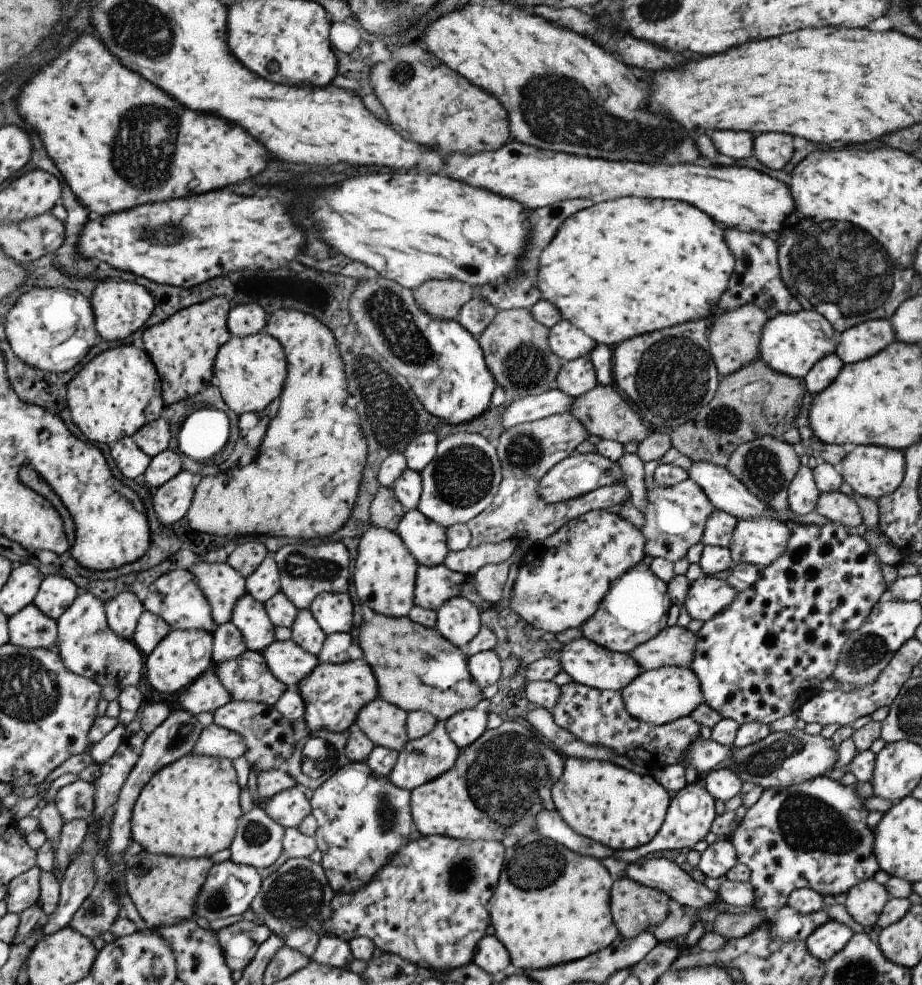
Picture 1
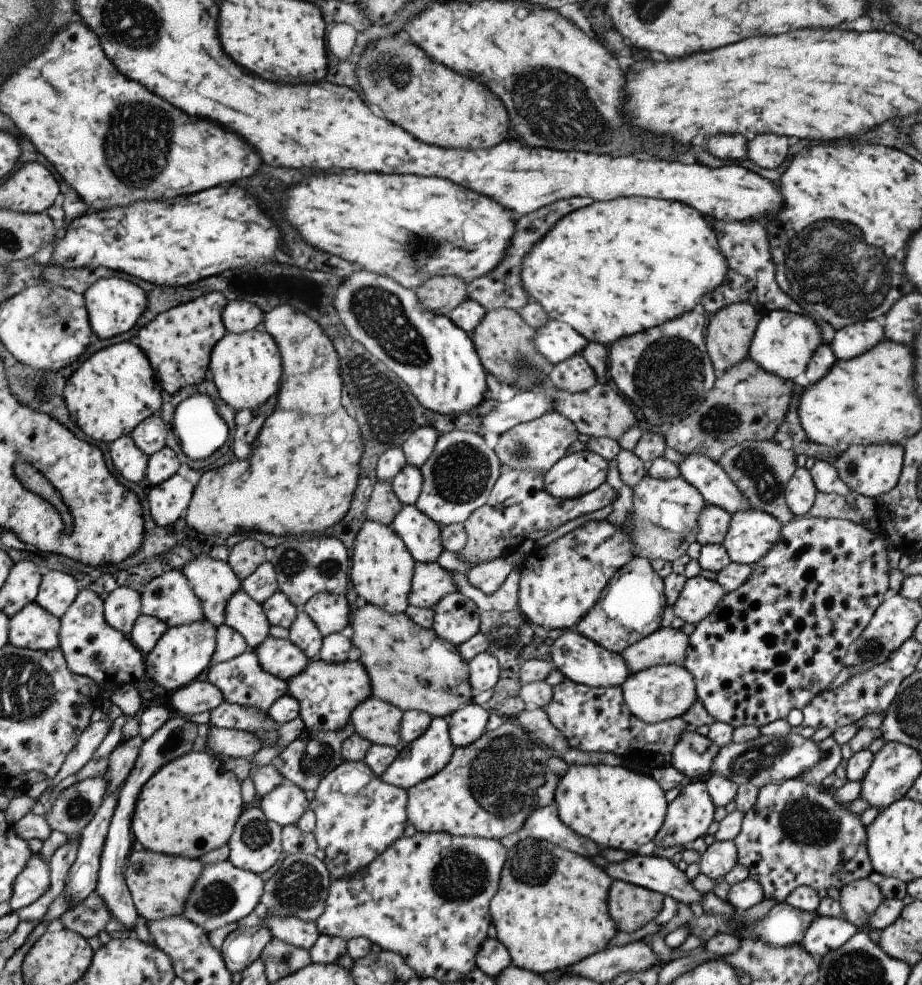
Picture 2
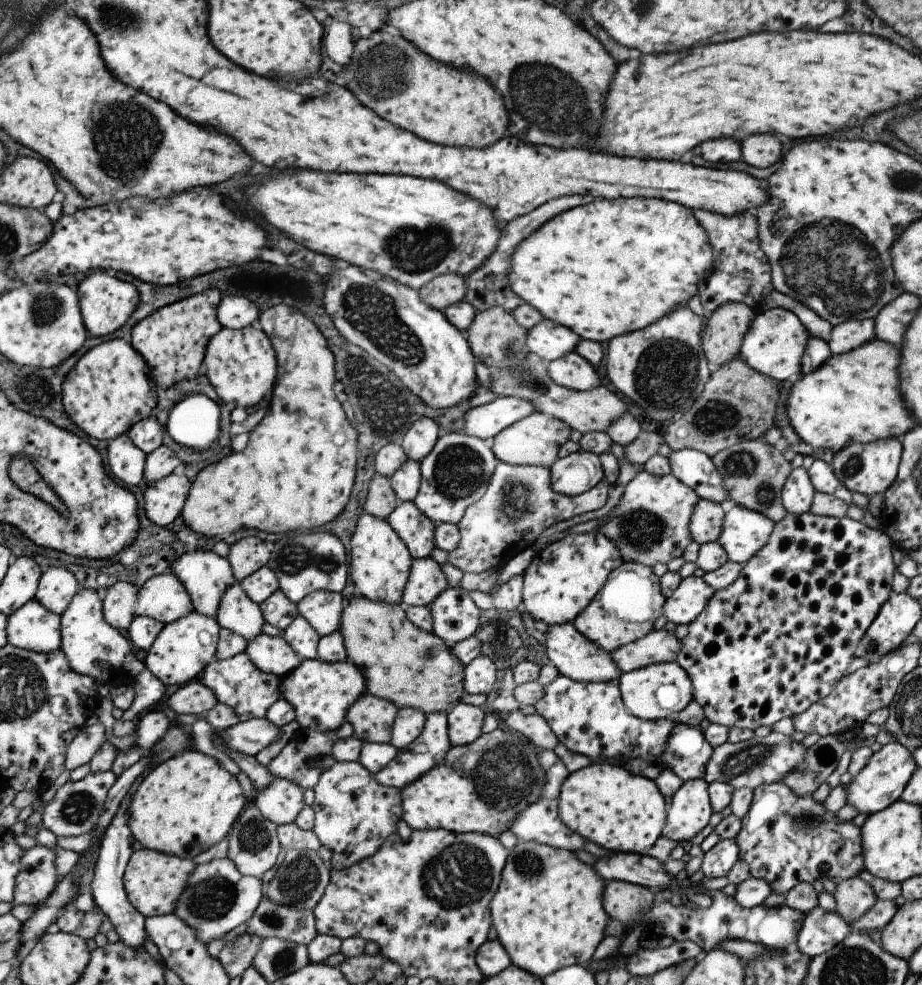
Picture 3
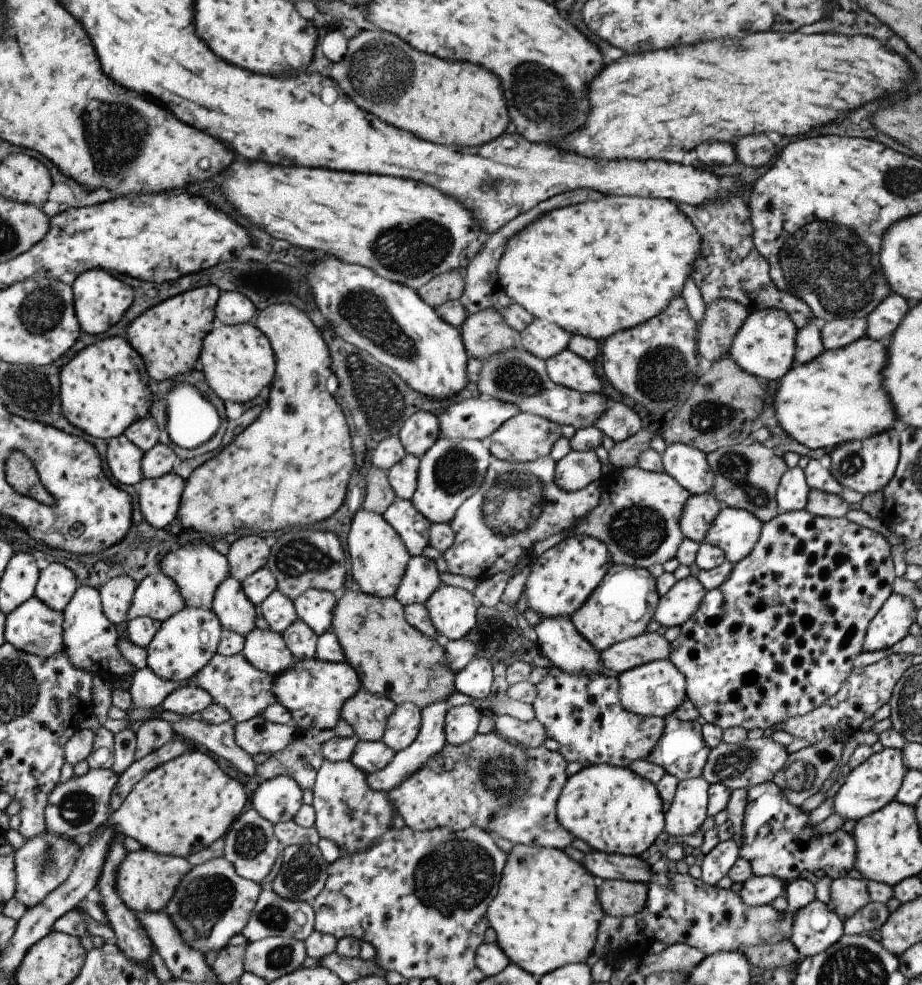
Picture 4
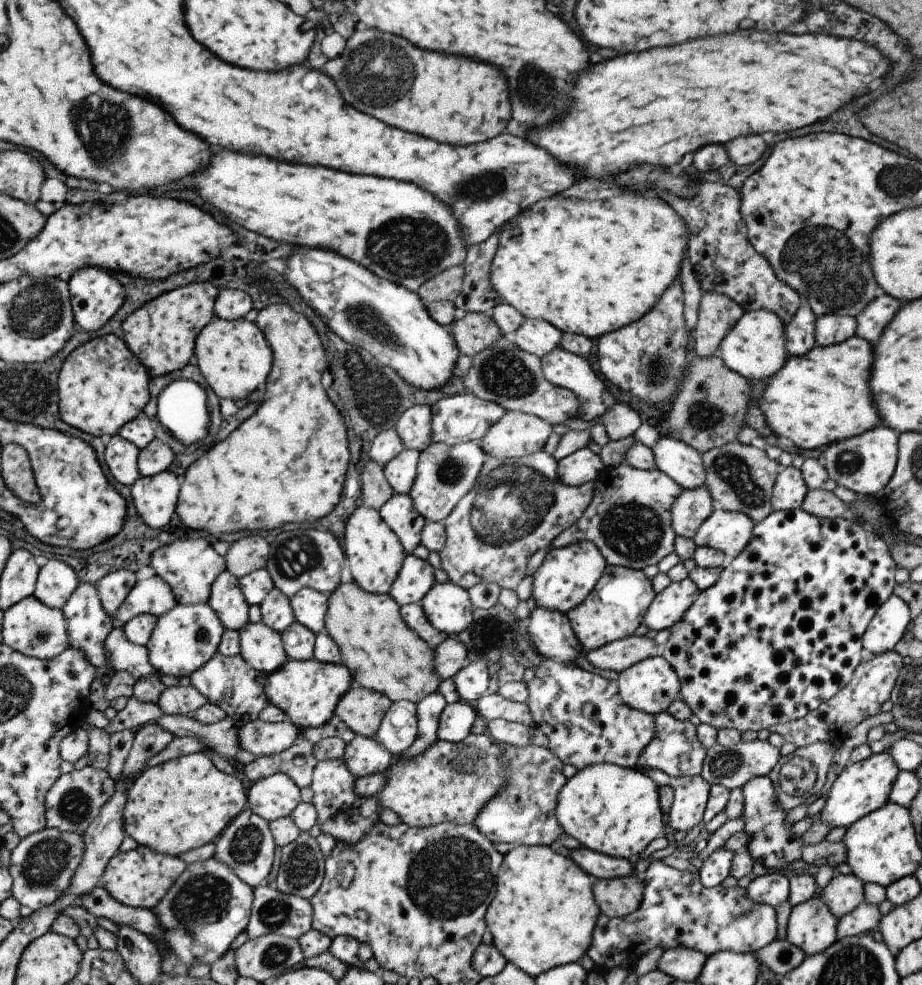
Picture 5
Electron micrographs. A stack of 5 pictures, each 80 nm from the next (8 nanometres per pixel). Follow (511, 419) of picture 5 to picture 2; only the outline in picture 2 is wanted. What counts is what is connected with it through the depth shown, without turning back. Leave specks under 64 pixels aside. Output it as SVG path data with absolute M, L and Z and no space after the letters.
M558 412L542 414L529 422L519 423L498 435L494 451L501 468L528 470L544 475L560 458L568 452L572 442L577 441L577 429L573 423Z

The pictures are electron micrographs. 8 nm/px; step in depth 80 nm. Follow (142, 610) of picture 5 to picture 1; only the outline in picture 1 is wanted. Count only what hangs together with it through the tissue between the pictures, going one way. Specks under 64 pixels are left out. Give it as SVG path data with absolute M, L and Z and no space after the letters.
M174 569L159 576L157 580L151 582L147 588L147 595L143 600L142 607L154 616L159 616L170 630L205 630L213 632L215 625L211 620L211 610L207 604L207 598L203 596L201 590L195 584L195 576L188 570Z

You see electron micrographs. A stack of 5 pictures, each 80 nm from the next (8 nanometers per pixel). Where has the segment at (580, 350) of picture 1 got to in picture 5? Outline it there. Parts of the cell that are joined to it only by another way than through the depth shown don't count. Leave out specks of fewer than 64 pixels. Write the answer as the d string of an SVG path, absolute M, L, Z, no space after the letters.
M525 319L515 331L515 346L522 351L542 357L558 348L561 333L558 328L547 321Z

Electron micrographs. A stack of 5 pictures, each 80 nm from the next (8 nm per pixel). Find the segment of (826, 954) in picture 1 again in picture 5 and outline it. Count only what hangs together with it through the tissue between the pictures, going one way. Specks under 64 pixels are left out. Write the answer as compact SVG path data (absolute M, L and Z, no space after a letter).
M819 897L790 907L784 932L786 942L800 948L806 955L823 952L836 938L837 919Z

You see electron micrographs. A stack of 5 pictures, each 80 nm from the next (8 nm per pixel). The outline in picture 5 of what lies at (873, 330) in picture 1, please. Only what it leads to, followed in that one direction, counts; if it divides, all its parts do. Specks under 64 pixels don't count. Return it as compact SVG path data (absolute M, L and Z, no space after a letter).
M828 314L817 317L814 324L814 339L820 347L836 345L854 336L856 322L847 315Z

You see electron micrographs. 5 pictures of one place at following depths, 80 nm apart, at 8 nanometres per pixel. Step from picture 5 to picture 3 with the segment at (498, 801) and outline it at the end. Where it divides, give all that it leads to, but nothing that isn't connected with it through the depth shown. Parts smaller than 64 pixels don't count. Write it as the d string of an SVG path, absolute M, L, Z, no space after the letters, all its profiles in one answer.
M538 750L537 760L545 771L545 784L542 785L539 798L512 820L508 825L508 830L516 836L517 840L523 842L533 841L556 849L565 849L572 853L583 850L584 838L581 838L576 832L571 832L559 820L556 809L561 783L568 778L567 769L552 750Z

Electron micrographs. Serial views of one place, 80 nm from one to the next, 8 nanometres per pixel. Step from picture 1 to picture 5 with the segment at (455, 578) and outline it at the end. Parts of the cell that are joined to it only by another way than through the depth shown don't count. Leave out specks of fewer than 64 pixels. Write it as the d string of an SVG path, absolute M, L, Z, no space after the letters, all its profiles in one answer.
M413 554L406 555L388 595L399 606L419 603L423 595L435 584L433 569L427 560L417 558Z

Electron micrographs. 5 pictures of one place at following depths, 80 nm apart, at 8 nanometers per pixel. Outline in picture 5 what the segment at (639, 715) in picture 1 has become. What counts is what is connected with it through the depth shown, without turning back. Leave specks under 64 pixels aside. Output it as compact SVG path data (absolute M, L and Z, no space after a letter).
M660 655L643 659L618 672L616 683L618 697L625 706L650 715L666 712L667 707L679 698L680 682L677 675Z

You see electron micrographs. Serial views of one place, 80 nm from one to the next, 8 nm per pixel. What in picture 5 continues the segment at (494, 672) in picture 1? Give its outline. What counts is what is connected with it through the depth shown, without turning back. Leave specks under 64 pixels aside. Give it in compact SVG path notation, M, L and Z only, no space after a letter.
M484 660L468 661L452 676L459 700L473 704L481 695L485 695L489 686L489 677Z

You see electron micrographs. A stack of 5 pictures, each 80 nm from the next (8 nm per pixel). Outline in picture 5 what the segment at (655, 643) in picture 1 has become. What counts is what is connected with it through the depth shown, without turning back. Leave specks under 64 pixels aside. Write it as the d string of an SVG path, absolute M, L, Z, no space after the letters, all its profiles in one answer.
M631 635L586 651L584 656L589 664L599 670L614 670L618 673L660 652L661 646L656 645L653 639Z

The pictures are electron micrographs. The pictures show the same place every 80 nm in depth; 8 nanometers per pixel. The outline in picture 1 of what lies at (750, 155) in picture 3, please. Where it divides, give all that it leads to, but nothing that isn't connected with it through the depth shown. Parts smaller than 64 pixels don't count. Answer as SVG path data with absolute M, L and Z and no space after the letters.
M777 132L761 134L753 140L751 154L757 158L757 162L762 166L780 170L789 162L789 158L793 154L791 142L793 142L793 138L789 134L777 134Z

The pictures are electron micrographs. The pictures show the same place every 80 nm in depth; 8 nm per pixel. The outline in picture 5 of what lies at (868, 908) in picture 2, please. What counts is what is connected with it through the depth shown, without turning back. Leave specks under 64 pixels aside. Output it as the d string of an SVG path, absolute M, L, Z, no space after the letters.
M837 872L823 888L822 893L815 894L815 897L819 897L829 912L838 919L864 902L863 885L864 882L855 875L840 875Z

